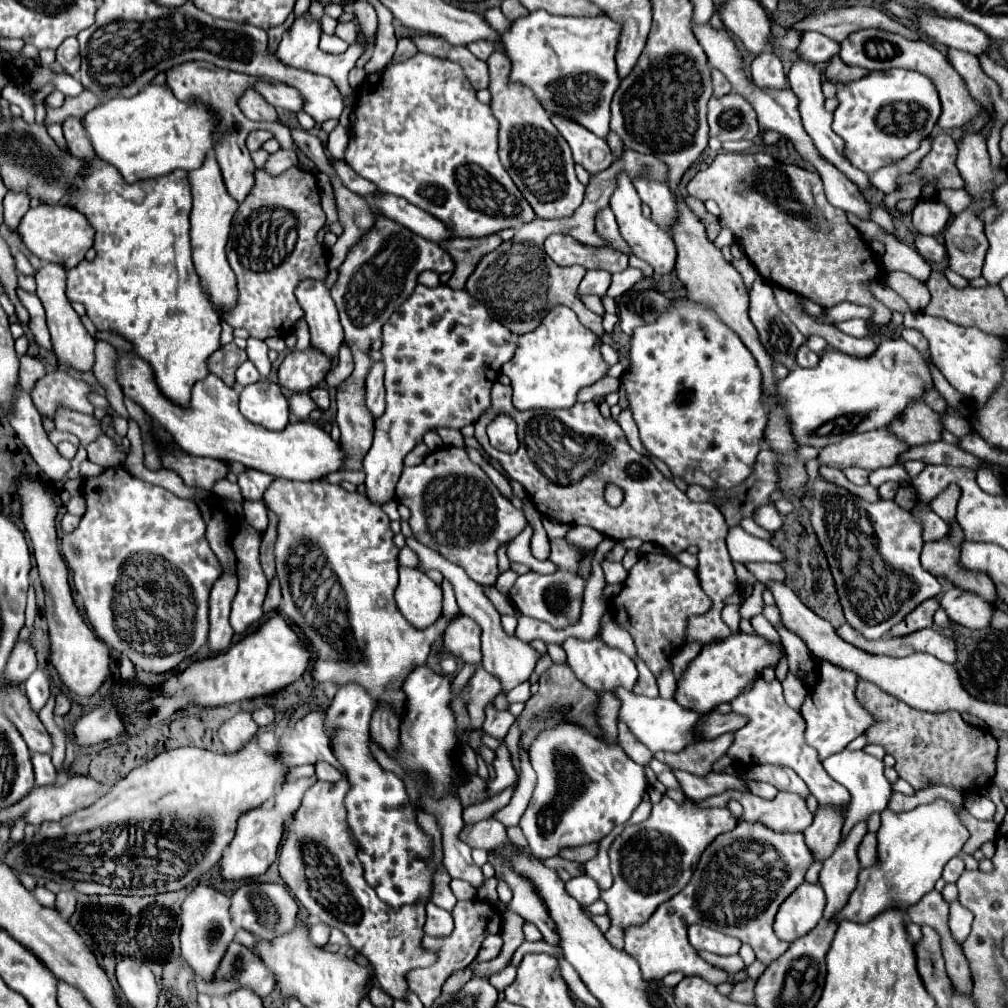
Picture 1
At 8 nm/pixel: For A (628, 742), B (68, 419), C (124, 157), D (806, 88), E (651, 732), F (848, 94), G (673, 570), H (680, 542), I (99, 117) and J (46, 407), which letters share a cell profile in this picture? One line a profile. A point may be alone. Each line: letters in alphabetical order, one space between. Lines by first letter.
A
B
C I
D
E
F
G
H
J

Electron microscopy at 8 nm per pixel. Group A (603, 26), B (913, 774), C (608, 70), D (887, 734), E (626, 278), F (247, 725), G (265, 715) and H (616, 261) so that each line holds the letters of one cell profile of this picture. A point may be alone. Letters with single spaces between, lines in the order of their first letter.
A C
B D
E
F
G
H

